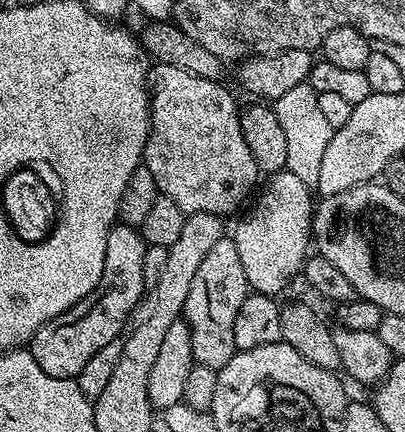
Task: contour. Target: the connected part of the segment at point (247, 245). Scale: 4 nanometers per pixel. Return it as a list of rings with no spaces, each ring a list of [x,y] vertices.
[[[290,170],[270,174],[264,182],[260,187],[261,192],[259,190],[256,195],[255,204],[248,207],[249,212],[233,232],[233,239],[250,289],[259,294],[277,296],[295,274],[302,271],[308,257],[315,200],[312,189]]]

